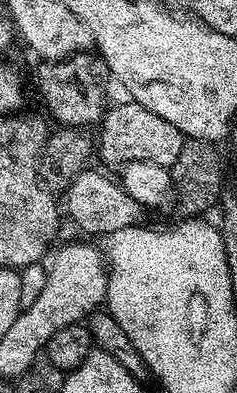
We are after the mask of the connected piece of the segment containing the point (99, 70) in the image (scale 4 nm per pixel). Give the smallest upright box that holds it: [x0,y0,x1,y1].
[36,50,110,128]

